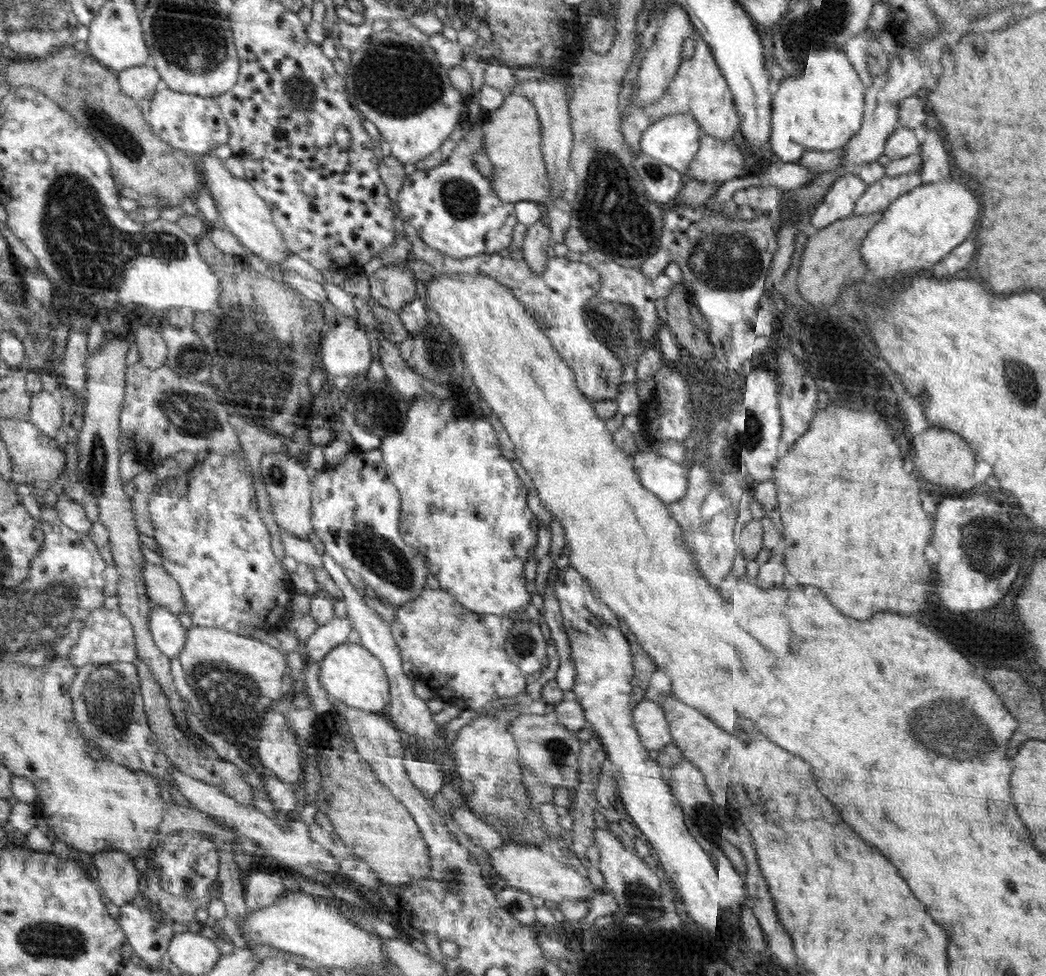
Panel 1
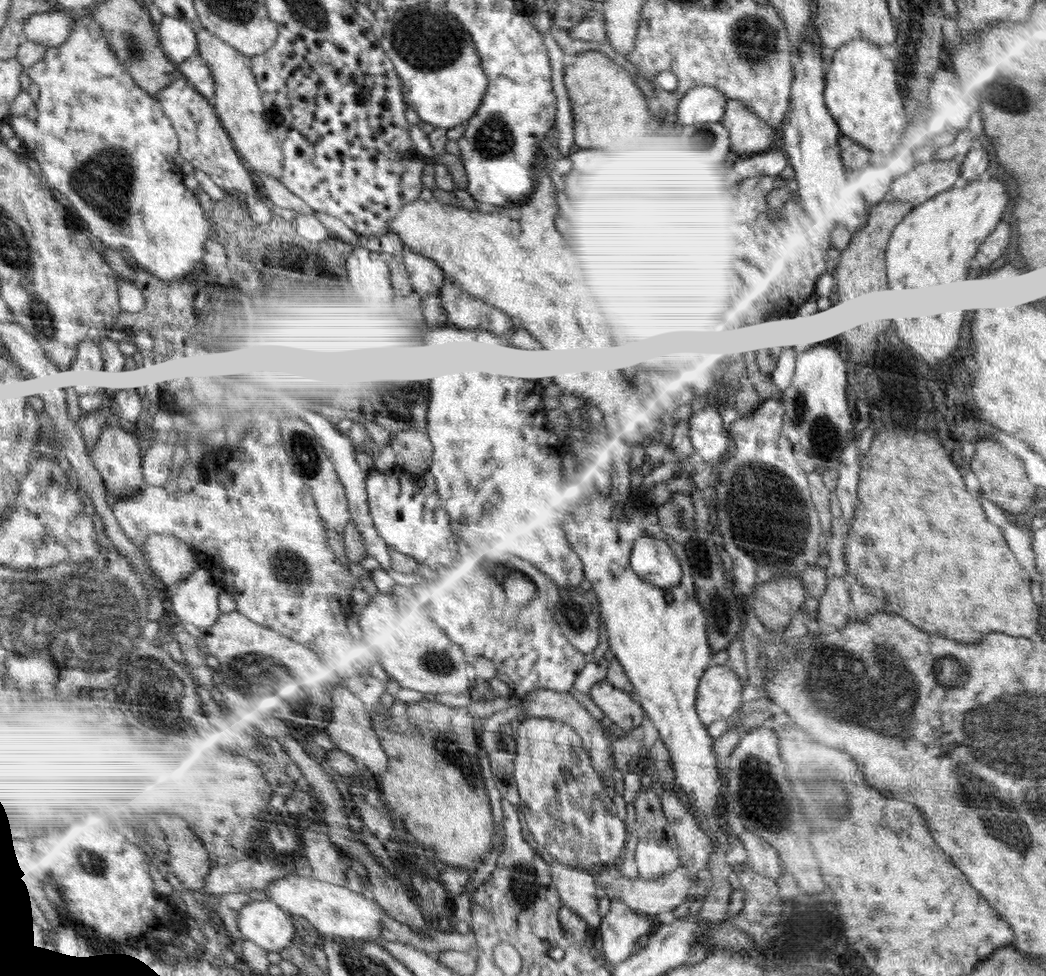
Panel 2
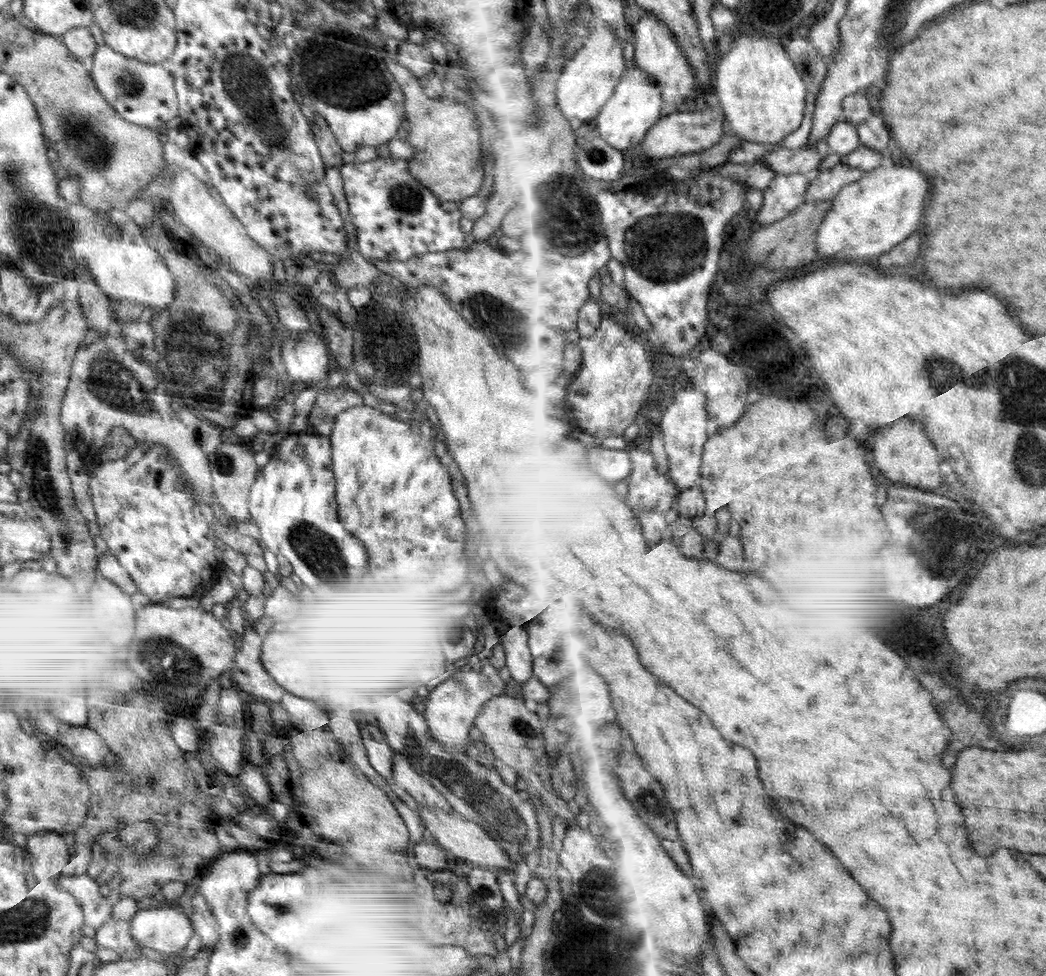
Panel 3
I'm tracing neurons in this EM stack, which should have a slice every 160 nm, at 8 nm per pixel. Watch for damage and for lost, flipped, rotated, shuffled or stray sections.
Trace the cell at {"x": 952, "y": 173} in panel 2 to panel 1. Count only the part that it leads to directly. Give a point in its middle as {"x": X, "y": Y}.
{"x": 878, "y": 198}

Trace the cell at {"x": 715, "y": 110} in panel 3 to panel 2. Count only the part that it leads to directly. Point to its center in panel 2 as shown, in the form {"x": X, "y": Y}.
{"x": 749, "y": 135}

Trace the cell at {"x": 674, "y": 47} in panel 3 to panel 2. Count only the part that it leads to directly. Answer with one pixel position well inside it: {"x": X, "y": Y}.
{"x": 710, "y": 34}

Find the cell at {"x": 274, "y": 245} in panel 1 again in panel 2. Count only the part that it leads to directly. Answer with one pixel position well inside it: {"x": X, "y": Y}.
{"x": 238, "y": 100}

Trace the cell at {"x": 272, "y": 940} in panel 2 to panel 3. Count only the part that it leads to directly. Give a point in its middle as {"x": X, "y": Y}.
{"x": 163, "y": 930}

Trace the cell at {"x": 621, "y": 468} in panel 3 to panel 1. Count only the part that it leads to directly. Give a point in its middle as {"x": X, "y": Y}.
{"x": 668, "y": 479}

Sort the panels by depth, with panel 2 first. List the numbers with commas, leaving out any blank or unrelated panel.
2, 1, 3

